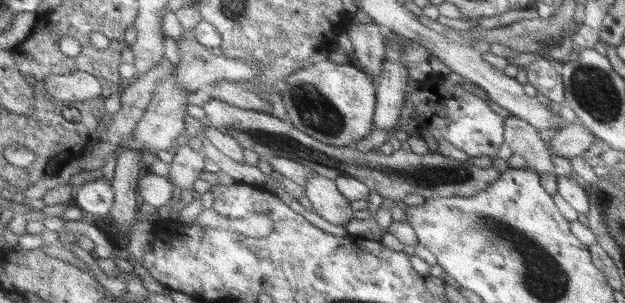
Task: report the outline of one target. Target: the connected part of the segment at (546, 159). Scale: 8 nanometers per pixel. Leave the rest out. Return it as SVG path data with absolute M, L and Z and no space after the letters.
M518 116L504 118L504 143L513 153L520 155L541 175L554 172L553 153L548 149L540 130Z

